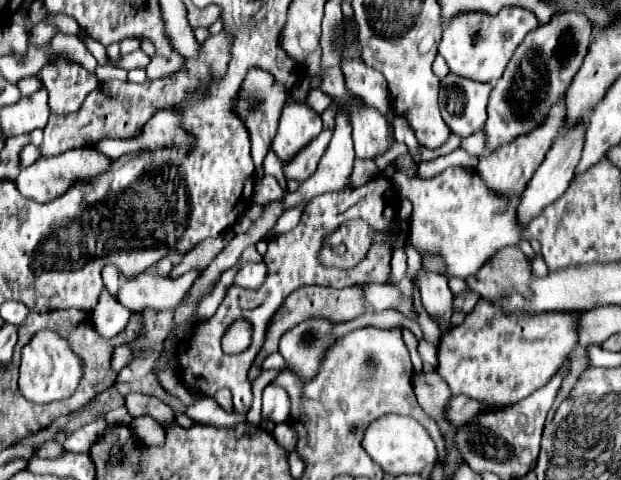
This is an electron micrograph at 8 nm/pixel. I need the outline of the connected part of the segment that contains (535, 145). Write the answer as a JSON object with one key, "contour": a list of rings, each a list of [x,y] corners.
{"contour":[[[563,99],[559,103],[555,103],[547,115],[547,119],[541,123],[541,127],[537,127],[535,131],[517,137],[513,143],[499,147],[499,151],[493,151],[489,155],[481,155],[479,157],[479,165],[477,165],[477,173],[481,175],[481,179],[485,181],[485,185],[495,191],[497,195],[519,195],[525,189],[525,183],[531,179],[531,175],[535,173],[535,169],[541,165],[541,161],[545,159],[545,153],[549,151],[553,139],[559,135],[563,121],[565,121],[565,103]]]}

